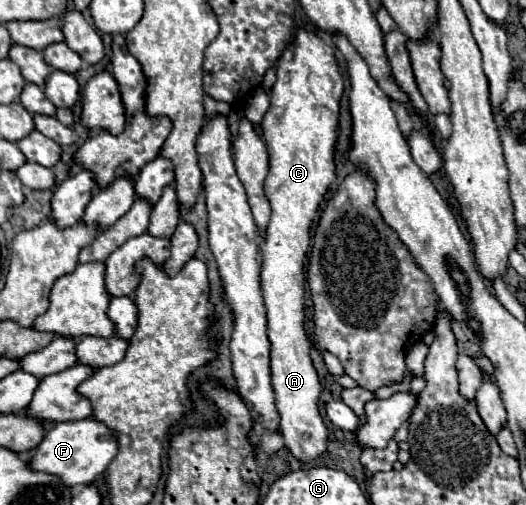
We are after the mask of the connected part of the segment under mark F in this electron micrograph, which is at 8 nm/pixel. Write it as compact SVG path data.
M84 418L76 422L60 422L48 428L42 442L34 448L30 456L30 468L40 470L52 476L58 476L68 488L76 484L90 484L96 476L100 476L112 458L116 456L118 446L112 432L94 418Z

